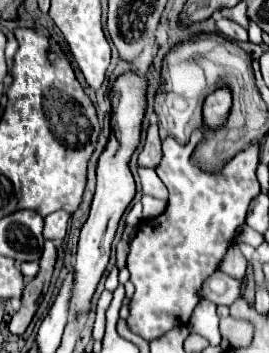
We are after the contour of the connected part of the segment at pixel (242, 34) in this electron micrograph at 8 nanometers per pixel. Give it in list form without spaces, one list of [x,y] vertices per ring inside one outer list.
[[[217,18],[215,26],[217,26],[217,32],[223,34],[225,38],[229,38],[233,42],[247,42],[247,30],[243,30],[239,24],[235,24],[227,18]]]

